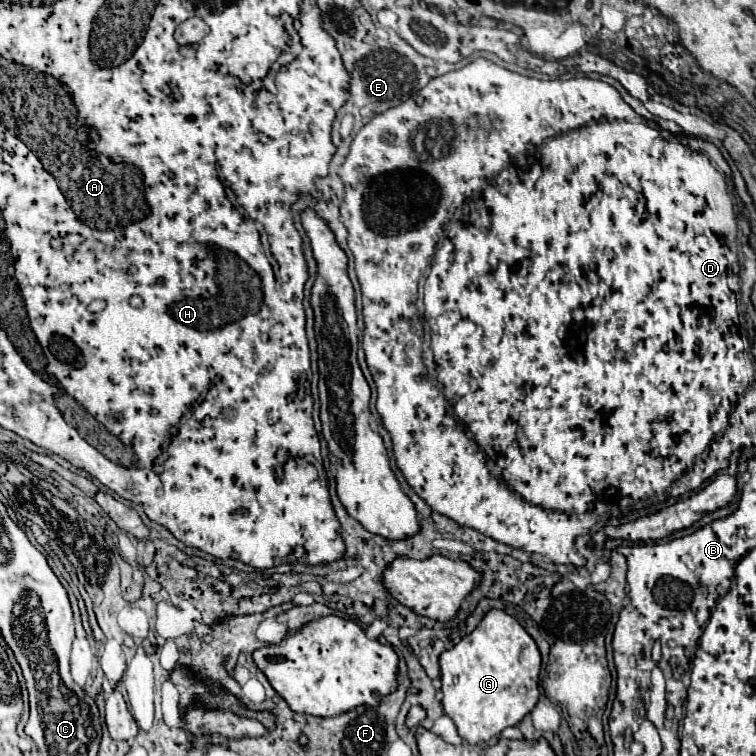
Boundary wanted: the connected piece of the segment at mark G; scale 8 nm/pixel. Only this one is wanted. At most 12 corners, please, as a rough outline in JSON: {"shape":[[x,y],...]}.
{"shape":[[504,610],[440,656],[468,744],[518,726],[542,658]]}

